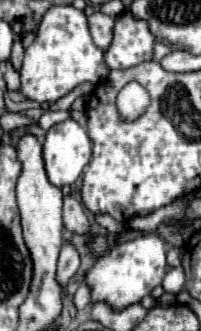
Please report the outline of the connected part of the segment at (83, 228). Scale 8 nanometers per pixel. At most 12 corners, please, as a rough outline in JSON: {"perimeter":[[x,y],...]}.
{"perimeter":[[71,194],[63,200],[63,224],[77,234],[89,232],[83,204]]}

